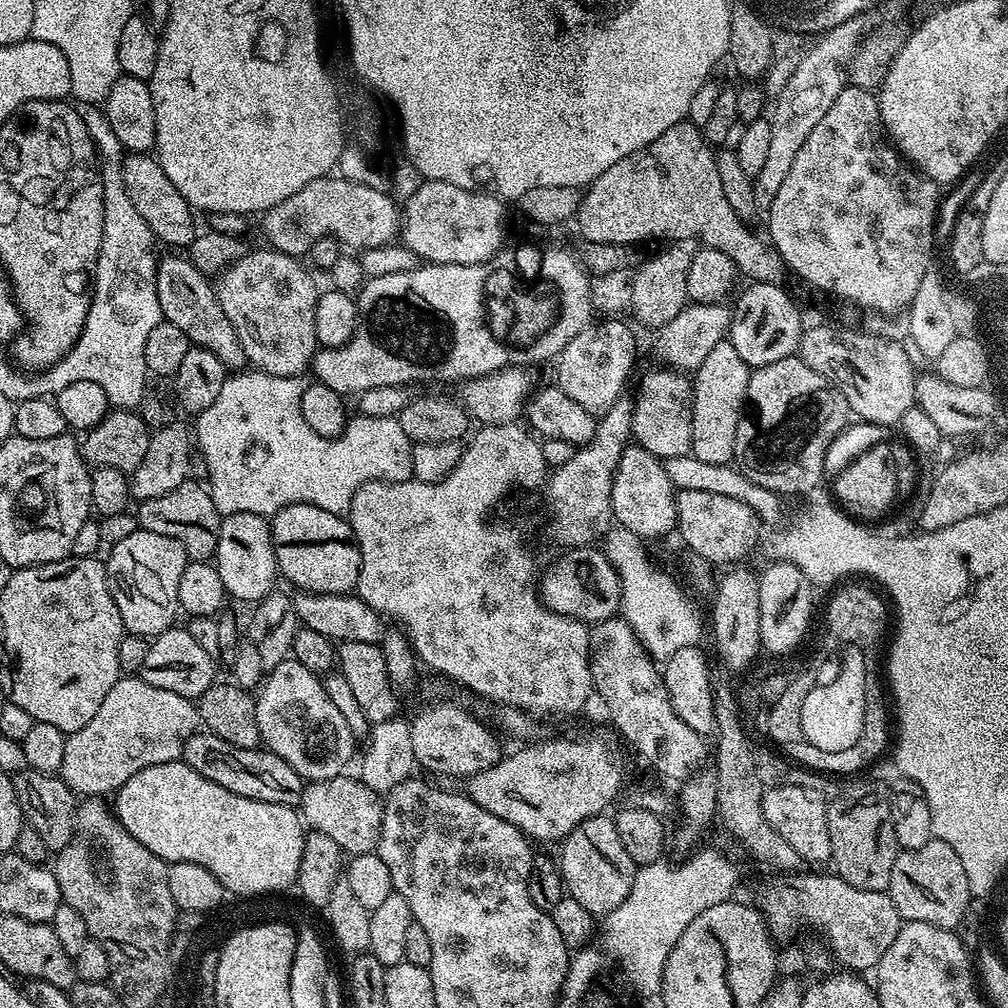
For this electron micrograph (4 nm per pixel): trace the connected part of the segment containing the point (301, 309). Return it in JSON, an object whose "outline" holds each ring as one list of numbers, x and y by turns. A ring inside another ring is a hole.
{"outline":[[264,246,261,252,249,250,242,259,221,272,215,285,218,302,222,310,226,310,226,318,230,318,230,326,238,330,249,361,266,374,304,376,318,351,318,287,300,263,295,256]]}

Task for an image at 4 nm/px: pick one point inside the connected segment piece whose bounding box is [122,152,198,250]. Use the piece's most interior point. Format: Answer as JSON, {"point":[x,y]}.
{"point":[169,216]}

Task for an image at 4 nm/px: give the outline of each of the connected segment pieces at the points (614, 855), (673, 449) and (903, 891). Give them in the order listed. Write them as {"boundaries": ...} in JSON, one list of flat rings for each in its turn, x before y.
{"boundaries":[[[611,815,586,818,586,822,570,830,559,848,558,863,567,895,590,910,593,918,609,916,614,910,618,910,618,906,622,906,622,902,626,902,634,886,638,866,634,858,626,854,626,846,622,846,622,838,618,838,618,826]],[[667,366,657,367,657,372,648,372,640,380,640,389,634,392,632,406,632,435,639,447,645,448,657,458,669,460,686,456,692,450,692,391,693,381,685,373]],[[934,838,918,850,901,851,894,862,894,874,887,893,901,921,930,922,930,926,953,930,961,927,959,916,967,903,967,880,964,880,963,868,946,842]]]}

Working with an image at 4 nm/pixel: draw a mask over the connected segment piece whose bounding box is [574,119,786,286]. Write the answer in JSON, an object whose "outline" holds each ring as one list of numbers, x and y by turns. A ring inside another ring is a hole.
{"outline":[[689,119,679,120,674,126,670,126,670,130,666,130,666,134,658,134,658,138,654,138,654,142,650,142,642,150,632,152,626,158,618,158,618,162,614,162,614,166,609,166,607,170,602,170,602,174,598,174,598,178,594,178,592,183,587,185,586,191,580,197,580,208,576,211,574,224,580,227,580,232,585,236,588,244,618,244,621,246,633,246,632,244,640,244,643,240,664,240,660,242,688,242,684,240,701,240,699,243,705,248,713,248,714,250,722,250,722,254,726,254,734,262,737,273,741,277,749,276,750,279,756,280,757,285,767,285,767,280,772,280,776,276,776,272,784,272,786,265,784,261,777,255,777,251,772,247,771,243,763,235,755,236,751,232,749,225,745,221,738,218,738,214,734,214,730,202,726,202,726,194,722,190,722,182,718,179,718,166,716,165,716,152,713,145,704,139,702,128,691,123]]}

